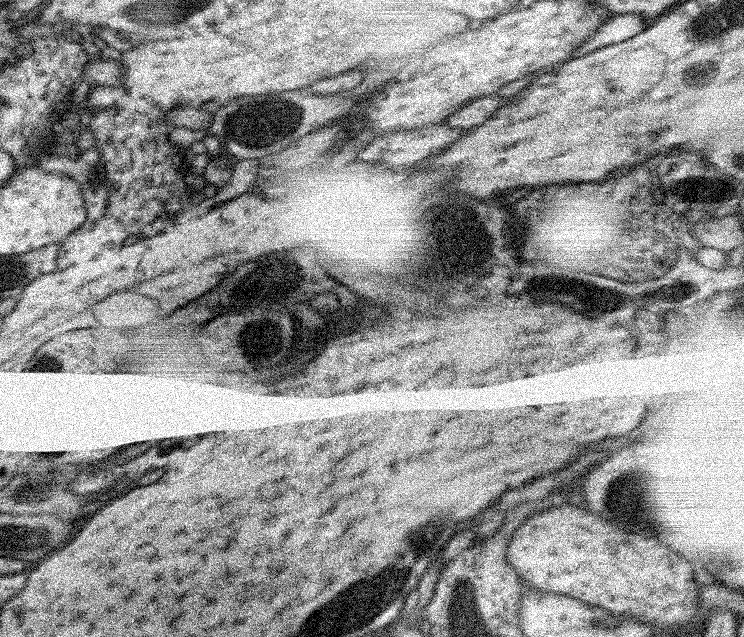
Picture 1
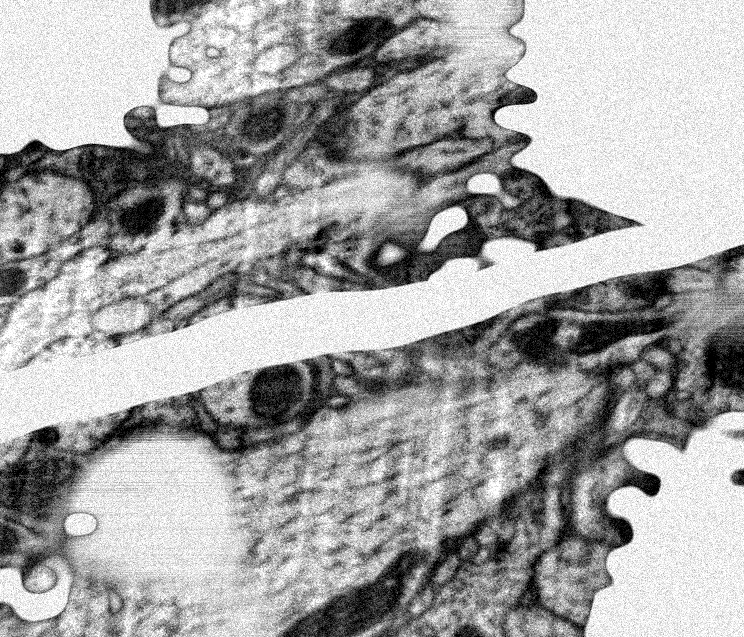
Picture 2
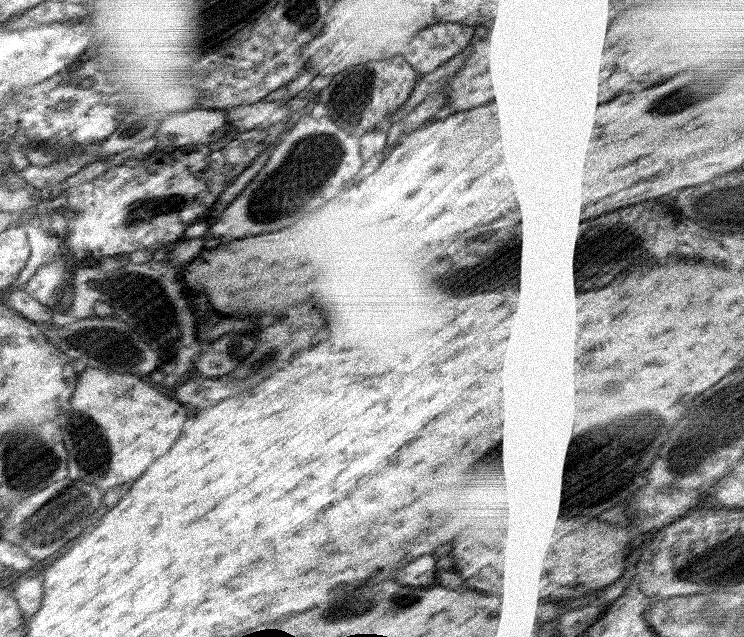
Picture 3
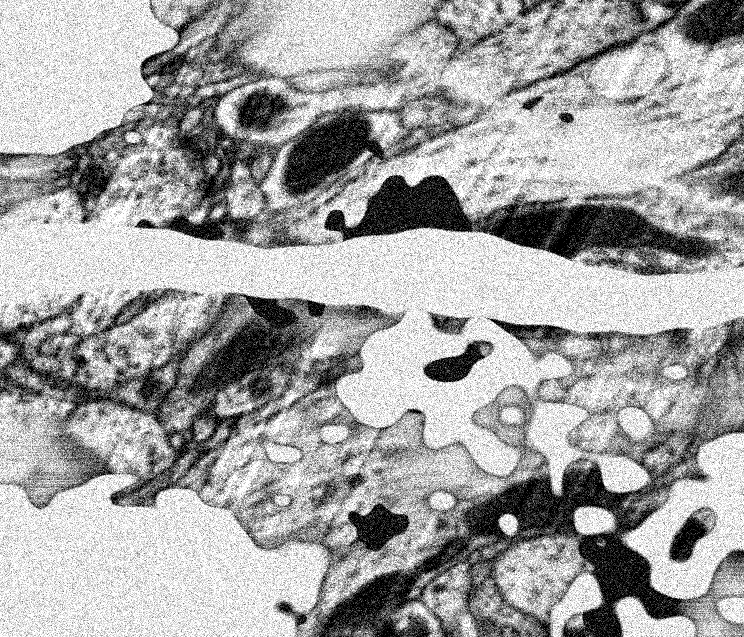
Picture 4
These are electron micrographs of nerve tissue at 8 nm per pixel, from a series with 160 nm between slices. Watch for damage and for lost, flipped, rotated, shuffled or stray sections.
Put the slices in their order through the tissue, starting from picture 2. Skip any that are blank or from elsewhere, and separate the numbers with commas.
2, 1, 4, 3

